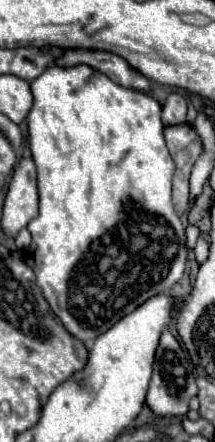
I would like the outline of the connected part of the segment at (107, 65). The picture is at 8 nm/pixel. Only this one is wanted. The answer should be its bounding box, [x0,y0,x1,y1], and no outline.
[56,49,152,93]

